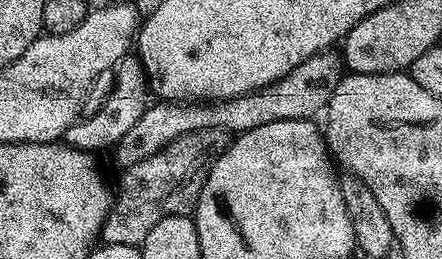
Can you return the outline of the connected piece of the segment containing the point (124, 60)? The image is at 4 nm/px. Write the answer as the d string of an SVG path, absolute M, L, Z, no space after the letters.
M128 53L121 57L121 61L115 66L113 82L108 90L107 96L103 98L100 107L94 108L82 121L77 122L67 130L65 136L66 146L75 148L78 151L88 153L100 153L106 149L114 148L125 133L129 133L130 127L141 117L141 113L149 106L149 84L147 74L143 72L143 65L139 61L138 54Z

